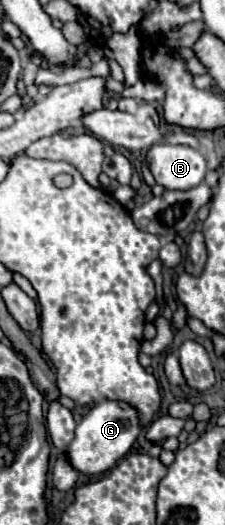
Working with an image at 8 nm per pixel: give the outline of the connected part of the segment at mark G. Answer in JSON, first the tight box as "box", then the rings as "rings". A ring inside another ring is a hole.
{"box":[65,403,139,477],"rings":[[[99,403],[97,407],[91,407],[89,413],[83,417],[83,421],[75,429],[75,439],[67,445],[65,457],[71,463],[71,467],[87,477],[101,475],[117,465],[121,457],[133,447],[137,441],[139,419],[137,411],[133,411],[127,403]]]}

